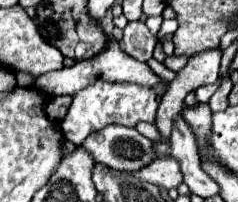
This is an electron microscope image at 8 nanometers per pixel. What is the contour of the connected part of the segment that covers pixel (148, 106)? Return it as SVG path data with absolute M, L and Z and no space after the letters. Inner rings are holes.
M96 81L74 95L74 99L68 107L68 113L62 121L62 131L70 143L82 145L90 133L96 133L96 131L104 129L106 125L136 127L140 121L154 123L156 109L158 109L158 97L150 87L140 87L138 83Z

